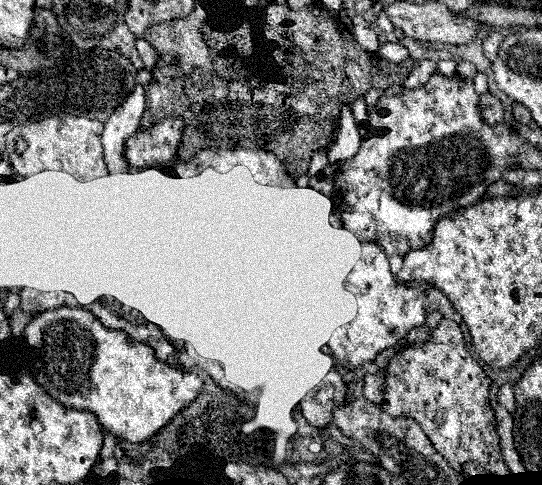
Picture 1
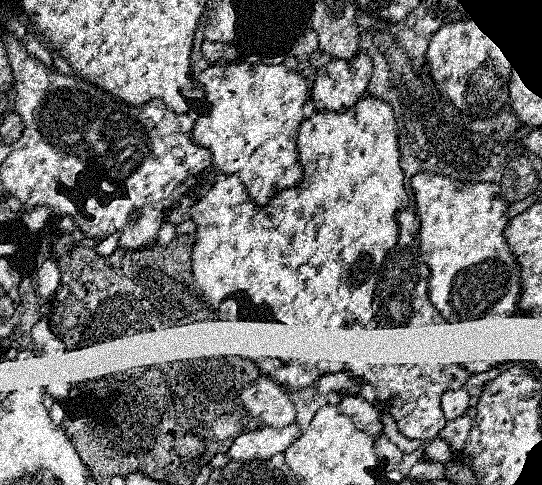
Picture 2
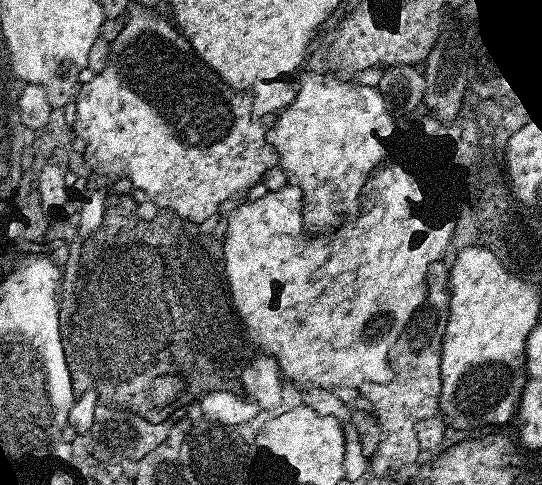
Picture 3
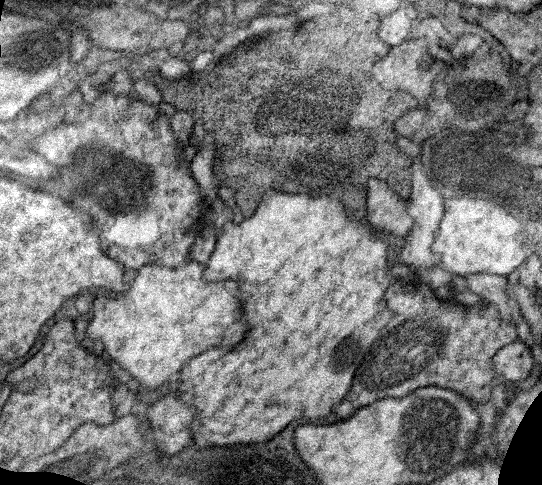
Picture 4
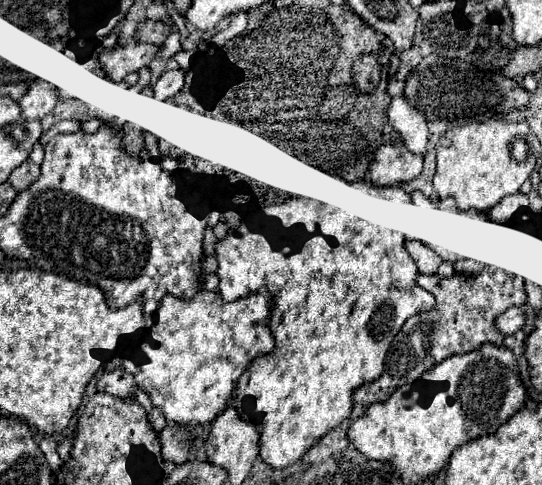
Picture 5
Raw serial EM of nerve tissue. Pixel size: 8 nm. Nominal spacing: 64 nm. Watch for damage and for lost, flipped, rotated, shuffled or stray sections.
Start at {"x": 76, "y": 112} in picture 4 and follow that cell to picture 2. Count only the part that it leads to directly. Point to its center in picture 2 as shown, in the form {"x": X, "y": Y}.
{"x": 9, "y": 127}

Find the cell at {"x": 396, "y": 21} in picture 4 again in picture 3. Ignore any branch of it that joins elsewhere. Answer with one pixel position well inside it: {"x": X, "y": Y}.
{"x": 81, "y": 419}

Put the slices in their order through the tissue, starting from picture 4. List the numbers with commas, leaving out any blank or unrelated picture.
4, 1, 2, 5, 3

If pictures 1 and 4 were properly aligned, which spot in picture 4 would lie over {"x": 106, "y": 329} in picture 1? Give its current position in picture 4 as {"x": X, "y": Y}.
{"x": 400, "y": 401}

